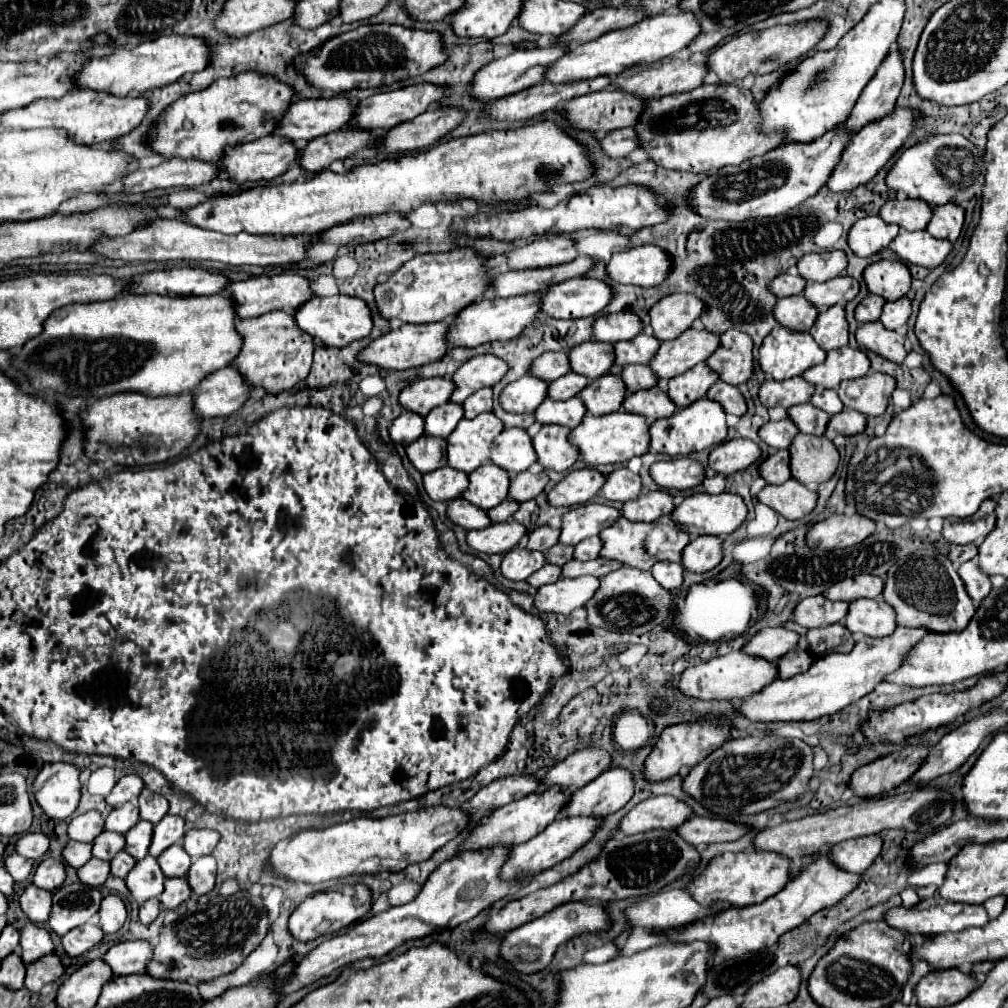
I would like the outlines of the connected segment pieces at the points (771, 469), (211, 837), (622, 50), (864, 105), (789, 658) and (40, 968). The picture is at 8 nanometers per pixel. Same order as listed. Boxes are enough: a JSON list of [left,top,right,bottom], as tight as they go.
[[759,450,791,484],[183,830,221,858],[547,12,699,84],[849,46,905,132],[779,650,815,678],[25,954,65,992]]

